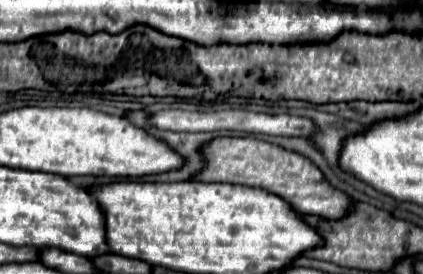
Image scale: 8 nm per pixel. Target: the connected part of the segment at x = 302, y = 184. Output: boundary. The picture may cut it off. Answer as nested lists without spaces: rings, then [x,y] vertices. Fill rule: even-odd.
[[[214,138],[204,146],[204,166],[200,174],[194,174],[196,182],[228,182],[250,188],[268,190],[286,200],[300,214],[316,214],[322,218],[342,218],[348,210],[350,198],[326,184],[322,172],[304,156],[288,152],[280,146],[256,140],[256,138]]]

